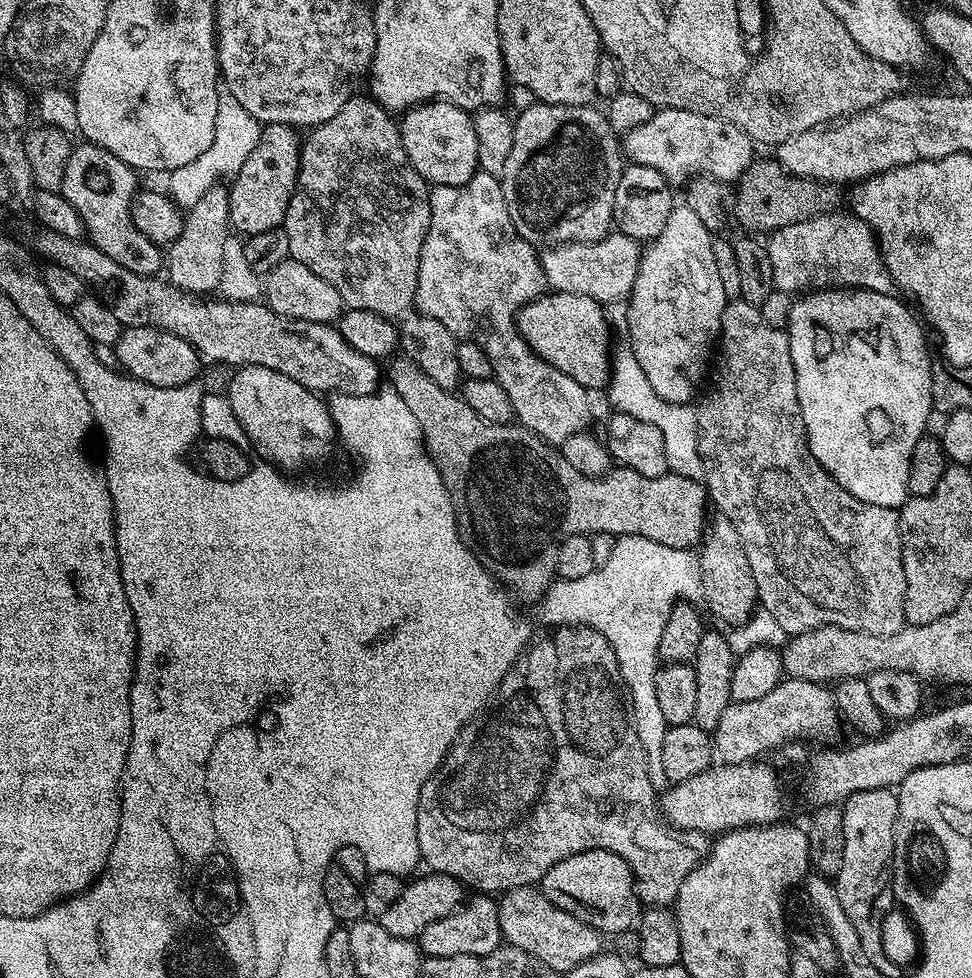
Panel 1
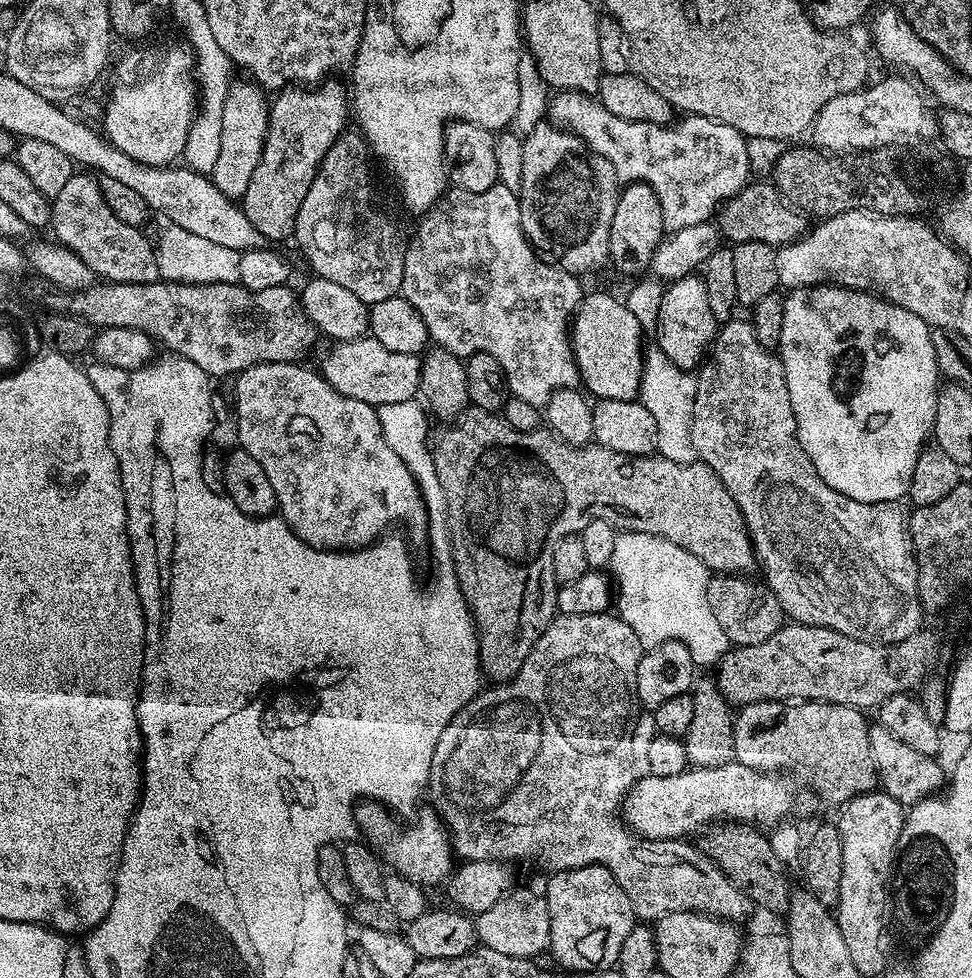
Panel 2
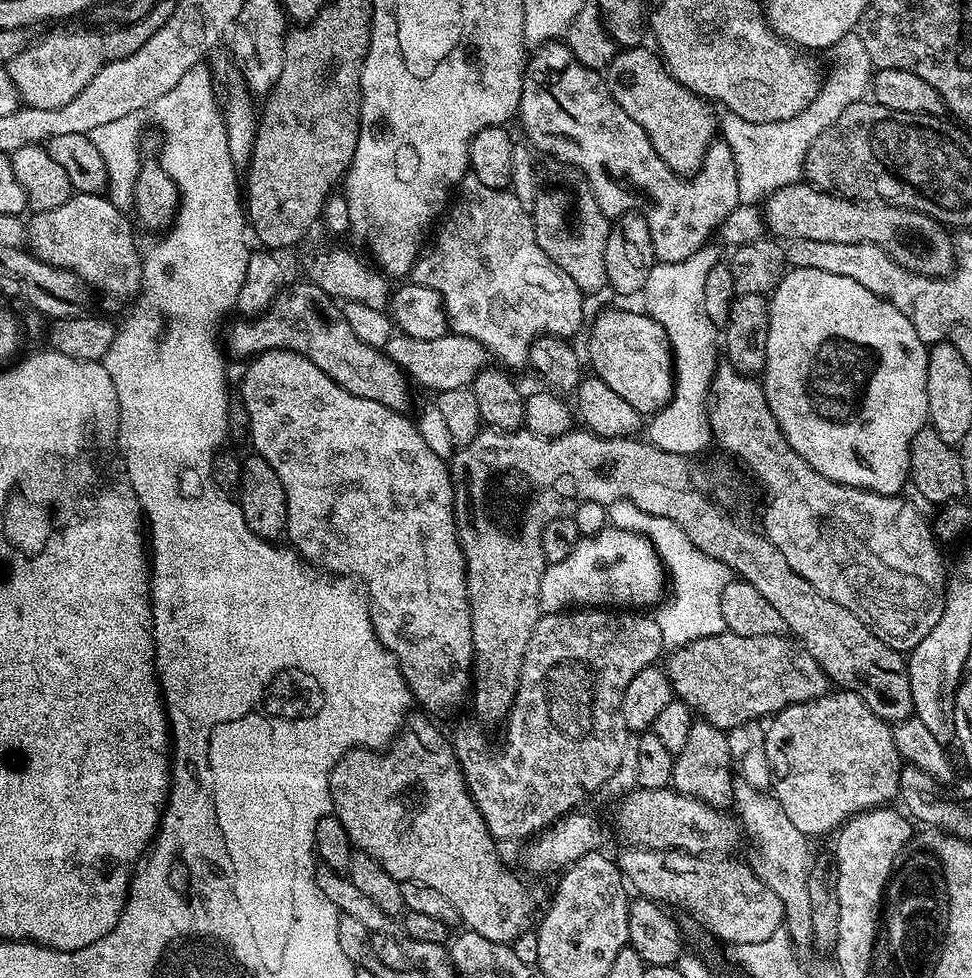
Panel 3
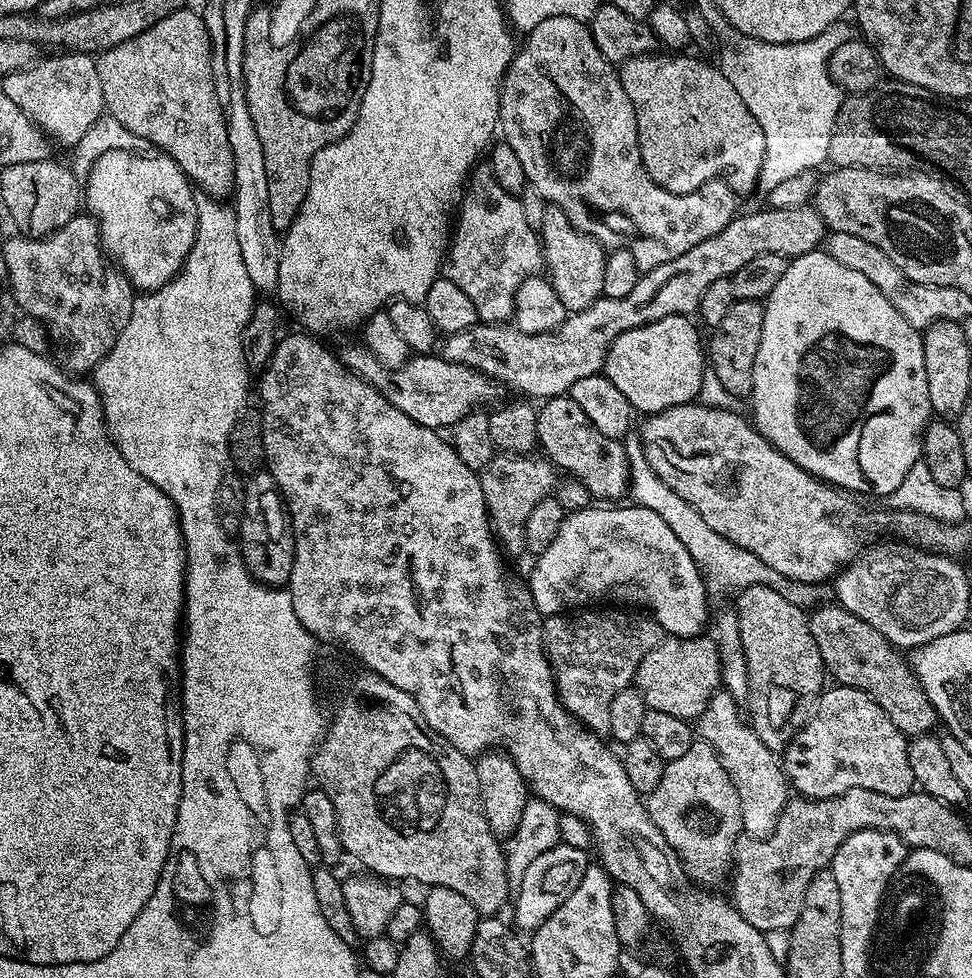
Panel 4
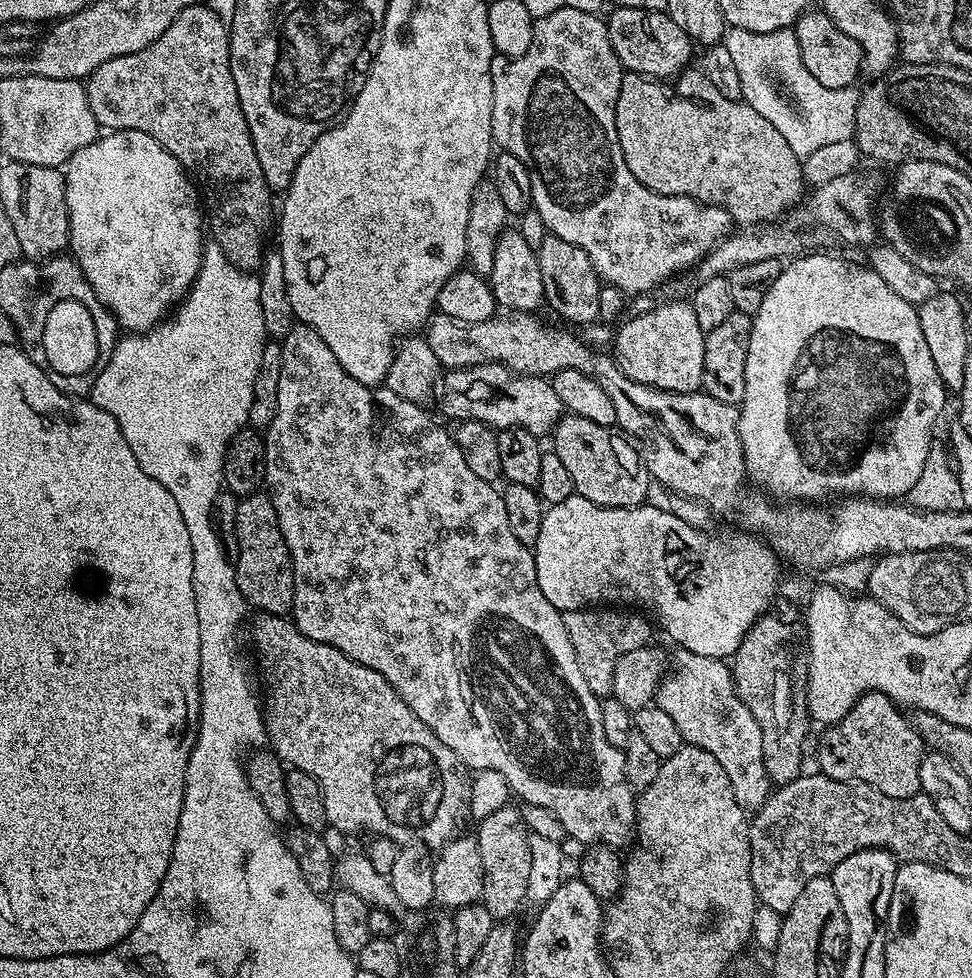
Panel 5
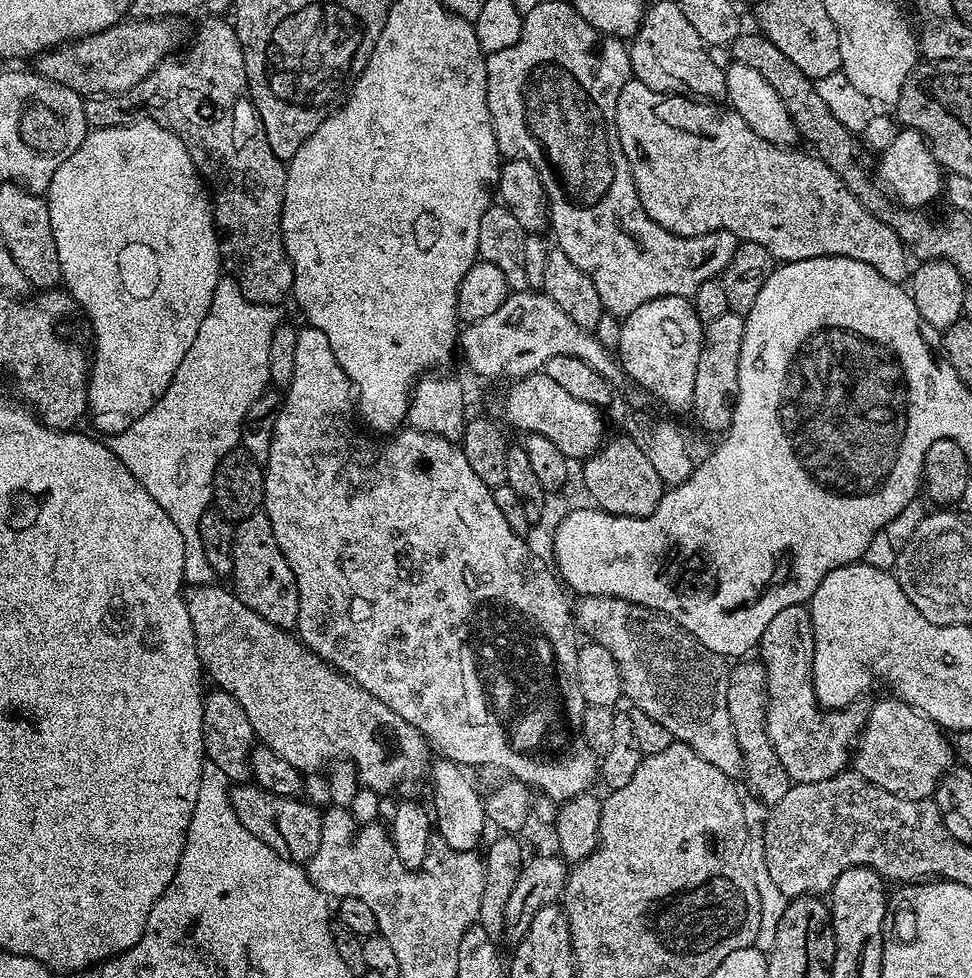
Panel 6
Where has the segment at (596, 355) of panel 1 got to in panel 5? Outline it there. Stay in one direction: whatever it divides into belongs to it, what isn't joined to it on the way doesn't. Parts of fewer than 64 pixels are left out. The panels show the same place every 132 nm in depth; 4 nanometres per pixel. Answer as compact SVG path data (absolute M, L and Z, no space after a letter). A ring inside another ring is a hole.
M676 300L673 304L657 303L649 312L639 312L614 332L614 359L617 366L639 384L663 392L698 392L702 388L704 337L691 303Z

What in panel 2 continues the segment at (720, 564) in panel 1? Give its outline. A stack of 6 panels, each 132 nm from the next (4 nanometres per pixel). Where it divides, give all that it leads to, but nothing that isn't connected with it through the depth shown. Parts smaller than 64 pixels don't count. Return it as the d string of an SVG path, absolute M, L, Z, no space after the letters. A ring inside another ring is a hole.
M716 574L709 579L706 590L706 598L710 602L710 610L714 610L714 618L718 618L718 626L722 626L722 630L726 630L726 638L729 642L741 648L770 638L786 623L784 611L775 594L763 583L755 584L754 581L748 579L752 578L745 578L740 574Z

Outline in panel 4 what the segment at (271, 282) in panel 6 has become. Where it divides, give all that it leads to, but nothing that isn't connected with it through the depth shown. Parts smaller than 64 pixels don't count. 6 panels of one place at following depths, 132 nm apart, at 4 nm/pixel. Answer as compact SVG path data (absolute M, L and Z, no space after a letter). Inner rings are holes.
M185 6L172 12L162 22L150 26L142 34L122 42L95 57L98 78L102 82L104 111L112 116L137 139L150 140L163 155L175 161L188 179L203 193L217 198L231 197L234 191L234 166L228 141L228 122L222 100L216 97L216 80L212 77L214 49L199 11L191 12Z

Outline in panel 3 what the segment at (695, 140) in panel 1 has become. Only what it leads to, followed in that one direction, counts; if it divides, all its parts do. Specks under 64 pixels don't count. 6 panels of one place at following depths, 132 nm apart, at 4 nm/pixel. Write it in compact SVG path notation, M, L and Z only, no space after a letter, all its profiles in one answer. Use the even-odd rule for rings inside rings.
M567 43L541 44L533 52L536 53L533 56L531 53L526 60L518 113L518 121L528 135L527 143L537 153L545 152L548 156L561 156L568 160L564 162L577 169L581 177L588 181L598 206L610 218L639 210L650 226L657 261L682 262L709 243L726 216L740 204L738 170L734 166L728 143L722 138L713 139L698 171L691 178L679 176L670 170L670 166L666 166L666 162L662 162L662 158L658 158L658 150L650 146L646 130L642 130L642 126L638 126L638 122L634 122L634 118L630 118L630 114L626 114L626 110L614 102L603 75L597 69L587 68L576 61Z

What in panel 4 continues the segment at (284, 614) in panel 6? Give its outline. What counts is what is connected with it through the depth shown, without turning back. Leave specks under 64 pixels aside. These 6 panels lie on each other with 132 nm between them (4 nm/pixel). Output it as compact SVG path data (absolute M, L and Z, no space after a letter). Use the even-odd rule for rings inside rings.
M261 470L247 477L244 489L246 490L246 506L242 526L238 533L238 543L242 558L248 567L248 573L259 584L267 584L269 588L287 585L294 566L296 537L292 534L280 488L268 471Z

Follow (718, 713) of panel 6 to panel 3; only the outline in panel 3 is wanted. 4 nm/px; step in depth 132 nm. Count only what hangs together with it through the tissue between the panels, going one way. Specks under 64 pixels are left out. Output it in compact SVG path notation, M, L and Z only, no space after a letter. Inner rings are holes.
M740 782L737 783L732 789L732 799L734 801L734 812L738 817L738 823L742 829L743 835L746 837L747 843L749 840L749 842L752 843L754 847L756 847L756 856L758 859L760 859L758 875L760 879L763 880L765 889L774 893L774 895L777 896L777 898L779 898L779 900L782 902L782 906L784 907L784 922L782 926L788 931L788 937L797 949L802 950L802 948L806 946L809 947L809 945L812 944L812 927L810 926L810 890L808 889L808 869L812 867L812 862L814 859L813 853L808 853L808 844L810 844L809 837L804 836L802 834L802 830L798 830L798 826L794 826L794 822L790 822L790 818L786 818L786 814L780 808L780 803L776 801L775 796L771 794L762 794L762 792L758 789L755 789L754 786Z

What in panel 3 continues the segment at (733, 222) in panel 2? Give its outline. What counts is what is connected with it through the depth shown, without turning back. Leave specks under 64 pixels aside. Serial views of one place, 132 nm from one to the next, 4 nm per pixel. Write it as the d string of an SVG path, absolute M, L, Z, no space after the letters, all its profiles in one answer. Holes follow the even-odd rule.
M797 182L771 192L763 201L762 213L765 229L773 237L784 242L809 240L810 242L877 244L883 252L890 253L903 268L909 268L911 272L920 272L923 276L946 276L954 267L954 240L949 229L937 222L933 216L902 208L899 204L847 200L836 192L824 192L821 188L814 188L807 182Z

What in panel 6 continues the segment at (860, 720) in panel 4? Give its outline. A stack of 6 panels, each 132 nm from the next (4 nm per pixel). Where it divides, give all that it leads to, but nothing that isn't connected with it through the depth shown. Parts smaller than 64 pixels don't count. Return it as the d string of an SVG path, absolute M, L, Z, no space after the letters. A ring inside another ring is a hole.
M897 698L880 700L872 709L867 709L864 729L860 731L860 739L857 740L854 749L854 771L863 780L868 780L895 796L911 800L927 800L935 793L945 772L954 764L953 745L949 737L947 740L944 736L948 737L945 729L906 701Z

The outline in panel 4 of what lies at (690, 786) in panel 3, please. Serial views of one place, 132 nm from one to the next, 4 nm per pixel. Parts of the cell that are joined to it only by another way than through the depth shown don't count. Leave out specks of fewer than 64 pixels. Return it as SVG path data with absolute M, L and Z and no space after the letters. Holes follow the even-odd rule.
M693 739L682 758L667 761L662 782L646 797L650 818L672 844L689 881L712 886L729 875L734 864L736 839L742 835L738 790L722 766L718 754L706 741Z

